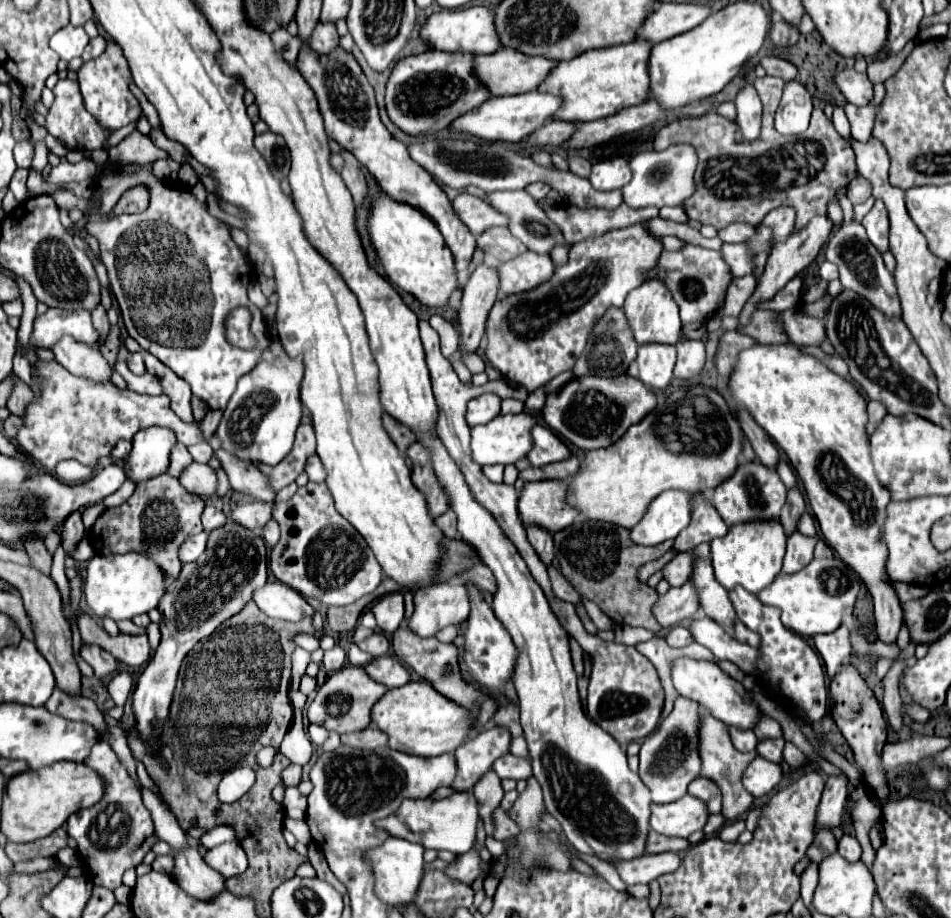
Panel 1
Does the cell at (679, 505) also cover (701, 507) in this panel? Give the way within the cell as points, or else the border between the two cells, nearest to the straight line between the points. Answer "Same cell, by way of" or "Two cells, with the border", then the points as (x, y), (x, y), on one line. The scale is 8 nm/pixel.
Two cells, with the border (674, 540), (675, 537), (680, 535), (680, 532), (683, 532), (683, 529), (687, 528), (687, 525), (690, 525), (690, 500), (692, 496)

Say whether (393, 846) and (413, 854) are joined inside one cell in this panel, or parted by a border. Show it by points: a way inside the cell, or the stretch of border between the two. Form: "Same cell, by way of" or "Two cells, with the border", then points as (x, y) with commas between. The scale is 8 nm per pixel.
Same cell, by way of (413, 853)

